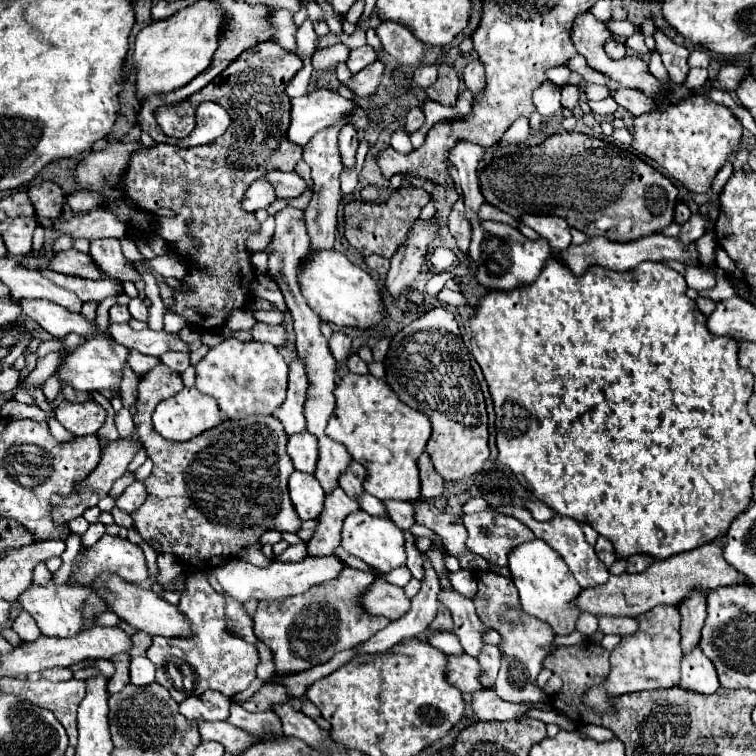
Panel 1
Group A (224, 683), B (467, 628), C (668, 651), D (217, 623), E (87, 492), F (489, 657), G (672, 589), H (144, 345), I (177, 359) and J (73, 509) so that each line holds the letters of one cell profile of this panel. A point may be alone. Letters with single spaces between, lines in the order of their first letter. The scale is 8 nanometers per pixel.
A D
B
C
E J
F
G
H
I

